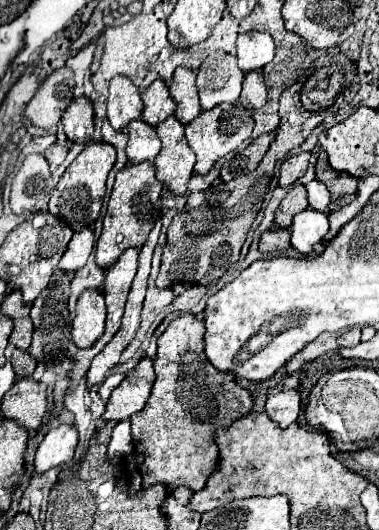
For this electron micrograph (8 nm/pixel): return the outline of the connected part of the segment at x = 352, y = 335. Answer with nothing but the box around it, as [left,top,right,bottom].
[337,328,361,348]

